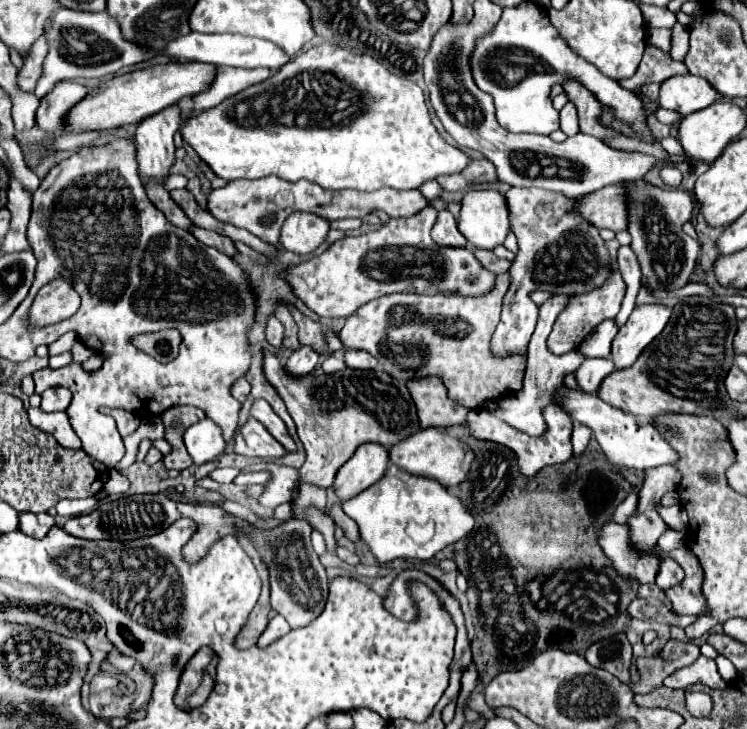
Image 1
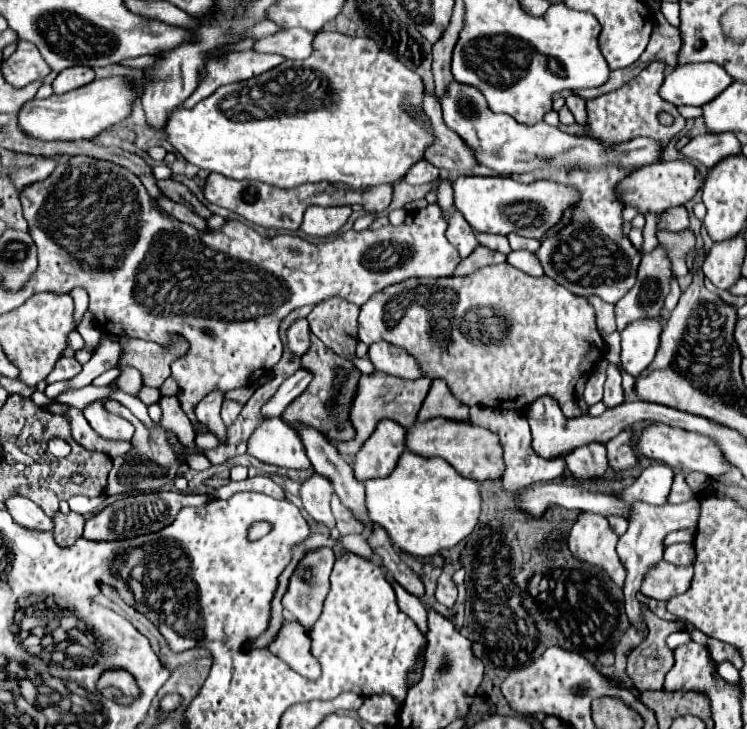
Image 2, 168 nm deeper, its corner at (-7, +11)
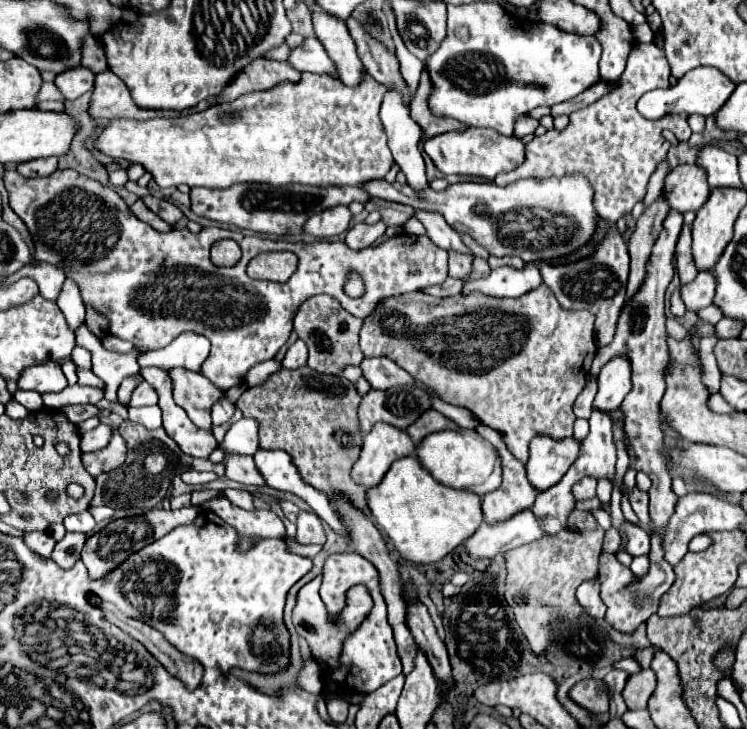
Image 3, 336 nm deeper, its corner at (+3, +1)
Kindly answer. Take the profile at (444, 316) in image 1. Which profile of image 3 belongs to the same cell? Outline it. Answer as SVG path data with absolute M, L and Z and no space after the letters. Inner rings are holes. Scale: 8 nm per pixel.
M545 284L519 298L491 298L475 292L469 296L435 298L411 292L387 298L365 318L359 348L365 358L385 356L397 362L417 382L437 392L441 400L471 410L485 426L499 432L509 452L525 464L529 442L535 436L545 434L553 440L573 436L575 414L571 406L585 388L597 352L593 322L595 314L589 310L563 310Z

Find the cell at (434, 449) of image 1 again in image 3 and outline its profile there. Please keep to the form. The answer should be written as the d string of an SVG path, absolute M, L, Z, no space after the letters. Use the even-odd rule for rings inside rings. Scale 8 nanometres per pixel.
M449 430L429 434L417 446L419 462L431 472L431 476L449 488L461 488L485 496L501 486L501 456L495 446L481 438L475 430Z

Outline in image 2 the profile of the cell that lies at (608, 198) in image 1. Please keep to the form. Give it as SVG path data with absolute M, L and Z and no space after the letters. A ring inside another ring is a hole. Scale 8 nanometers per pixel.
M659 160L655 164L637 168L629 176L625 176L625 180L617 184L615 194L619 196L623 206L633 206L643 216L647 216L649 212L659 216L667 208L683 206L685 202L689 202L695 196L695 192L701 188L701 184L703 178L699 176L697 168L689 160L673 160L673 162Z

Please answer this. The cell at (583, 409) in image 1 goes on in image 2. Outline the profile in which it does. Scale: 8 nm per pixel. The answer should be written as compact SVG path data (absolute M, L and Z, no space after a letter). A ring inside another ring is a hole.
M649 424L647 428L643 428L637 436L635 450L645 458L663 462L663 464L667 464L675 470L681 470L681 472L697 470L697 472L707 474L709 478L717 478L719 474L727 472L725 456L711 438L697 434L697 432L681 430L681 428L675 428L675 426L667 426L667 424Z

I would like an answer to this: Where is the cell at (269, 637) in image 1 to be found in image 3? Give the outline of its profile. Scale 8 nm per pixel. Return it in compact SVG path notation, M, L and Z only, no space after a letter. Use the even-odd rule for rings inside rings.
M305 660L305 668L299 676L299 684L303 690L311 694L319 694L323 690L323 680L321 680L321 670L315 660Z

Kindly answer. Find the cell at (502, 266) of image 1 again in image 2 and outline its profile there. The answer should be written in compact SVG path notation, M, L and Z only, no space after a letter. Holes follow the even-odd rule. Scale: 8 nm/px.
M477 246L475 252L471 252L471 256L467 256L467 260L461 260L461 264L453 272L453 276L467 276L475 270L489 266L489 264L499 264L499 262L505 262L505 260L507 260L505 254L489 250L487 246Z

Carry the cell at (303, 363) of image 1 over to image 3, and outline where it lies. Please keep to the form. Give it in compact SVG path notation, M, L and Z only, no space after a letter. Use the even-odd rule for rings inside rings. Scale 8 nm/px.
M241 418L239 422L233 422L225 434L225 440L215 448L215 452L209 456L209 460L225 462L227 454L253 456L259 450L257 430L259 430L259 424L251 418Z

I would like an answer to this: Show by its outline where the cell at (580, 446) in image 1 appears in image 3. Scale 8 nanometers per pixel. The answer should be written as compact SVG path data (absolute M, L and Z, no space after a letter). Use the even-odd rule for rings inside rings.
M583 478L581 482L577 482L573 486L573 496L577 500L587 500L587 498L593 498L595 496L595 486L597 482L593 482L593 478Z

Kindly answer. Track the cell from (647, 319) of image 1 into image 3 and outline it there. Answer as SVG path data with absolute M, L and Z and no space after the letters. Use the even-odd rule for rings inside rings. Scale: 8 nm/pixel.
M613 358L601 368L601 374L597 376L597 394L593 400L593 410L601 412L615 412L623 398L631 390L631 372L629 372L629 360L627 358Z

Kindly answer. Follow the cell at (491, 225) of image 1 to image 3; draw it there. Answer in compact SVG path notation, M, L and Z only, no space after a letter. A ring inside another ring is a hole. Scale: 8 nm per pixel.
M569 174L561 178L545 178L545 180L517 180L507 186L497 186L493 182L459 182L451 184L443 192L435 192L431 188L425 188L421 192L415 192L409 184L399 184L399 182L365 182L361 186L373 200L389 200L389 202L399 202L407 204L415 210L429 210L437 212L449 222L451 228L457 232L465 232L473 236L483 248L489 250L489 254L495 256L519 256L523 262L541 262L541 260L555 260L555 258L565 258L573 252L577 252L581 246L589 244L595 236L597 230L597 212L593 206L593 186L589 186L589 180L583 174Z

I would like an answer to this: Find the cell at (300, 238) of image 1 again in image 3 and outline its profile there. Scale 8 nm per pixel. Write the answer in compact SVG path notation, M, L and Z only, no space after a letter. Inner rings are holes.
M335 206L321 214L311 216L305 224L305 232L315 238L331 238L331 236L337 236L337 234L349 230L351 218L353 218L353 214L349 212L347 206Z

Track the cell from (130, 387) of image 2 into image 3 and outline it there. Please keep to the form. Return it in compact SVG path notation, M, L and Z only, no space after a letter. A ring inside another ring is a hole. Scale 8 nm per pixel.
M77 368L77 384L79 386L103 386L103 382L93 374L93 372L89 372L89 370L81 370L81 368Z

